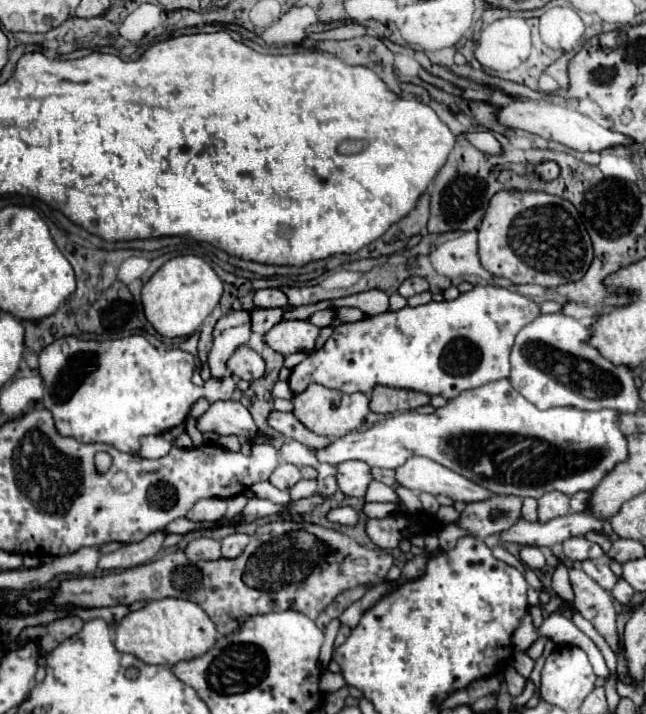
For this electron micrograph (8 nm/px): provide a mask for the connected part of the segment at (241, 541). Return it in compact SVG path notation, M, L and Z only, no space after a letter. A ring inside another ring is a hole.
M232 533L232 535L224 537L222 539L222 555L228 559L238 557L244 551L244 547L248 545L248 541L250 541L250 537L244 533Z

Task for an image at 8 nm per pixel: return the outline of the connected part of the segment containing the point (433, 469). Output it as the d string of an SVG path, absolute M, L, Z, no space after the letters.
M416 455L396 469L396 481L412 491L446 495L454 501L464 501L464 503L488 499L490 495L490 491L484 491L484 487L464 479L462 475L448 471L446 467L438 465L432 459Z

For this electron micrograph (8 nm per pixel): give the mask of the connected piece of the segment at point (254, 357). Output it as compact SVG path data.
M242 345L228 359L228 369L232 375L240 377L242 381L254 381L264 375L264 361L248 345Z

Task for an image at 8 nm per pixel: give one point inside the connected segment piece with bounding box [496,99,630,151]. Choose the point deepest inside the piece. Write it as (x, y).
(561, 123)

